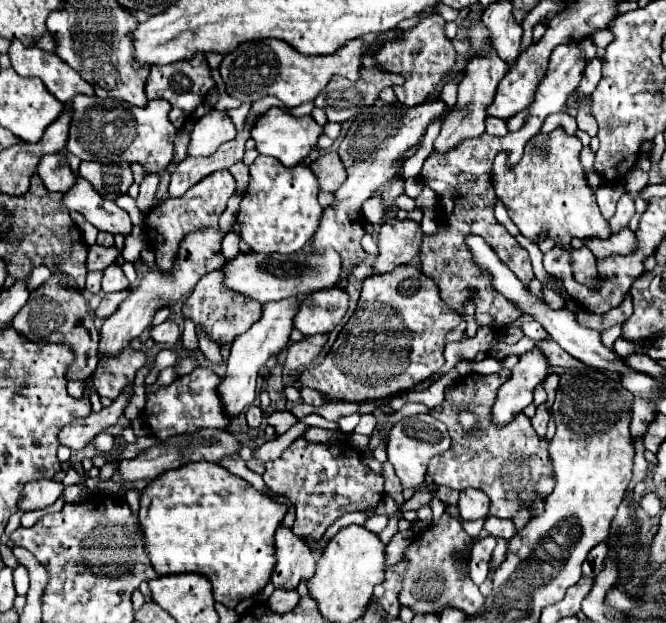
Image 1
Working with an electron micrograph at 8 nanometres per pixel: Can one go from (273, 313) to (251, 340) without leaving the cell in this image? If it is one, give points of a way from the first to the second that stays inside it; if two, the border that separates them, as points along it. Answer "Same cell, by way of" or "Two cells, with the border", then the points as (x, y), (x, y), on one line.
Same cell, by way of (265, 327)

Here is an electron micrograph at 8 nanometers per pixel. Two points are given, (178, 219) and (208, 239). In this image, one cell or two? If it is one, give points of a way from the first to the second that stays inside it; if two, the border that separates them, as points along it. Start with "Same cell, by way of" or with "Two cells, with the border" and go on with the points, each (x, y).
Two cells, with the border (169, 272), (175, 266), (175, 258), (179, 254), (179, 246), (182, 245), (183, 240), (192, 231), (203, 229), (204, 227), (219, 227)

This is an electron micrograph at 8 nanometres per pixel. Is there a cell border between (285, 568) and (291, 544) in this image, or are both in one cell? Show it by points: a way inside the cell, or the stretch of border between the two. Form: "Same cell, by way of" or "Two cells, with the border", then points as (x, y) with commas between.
Same cell, by way of (286, 556)

